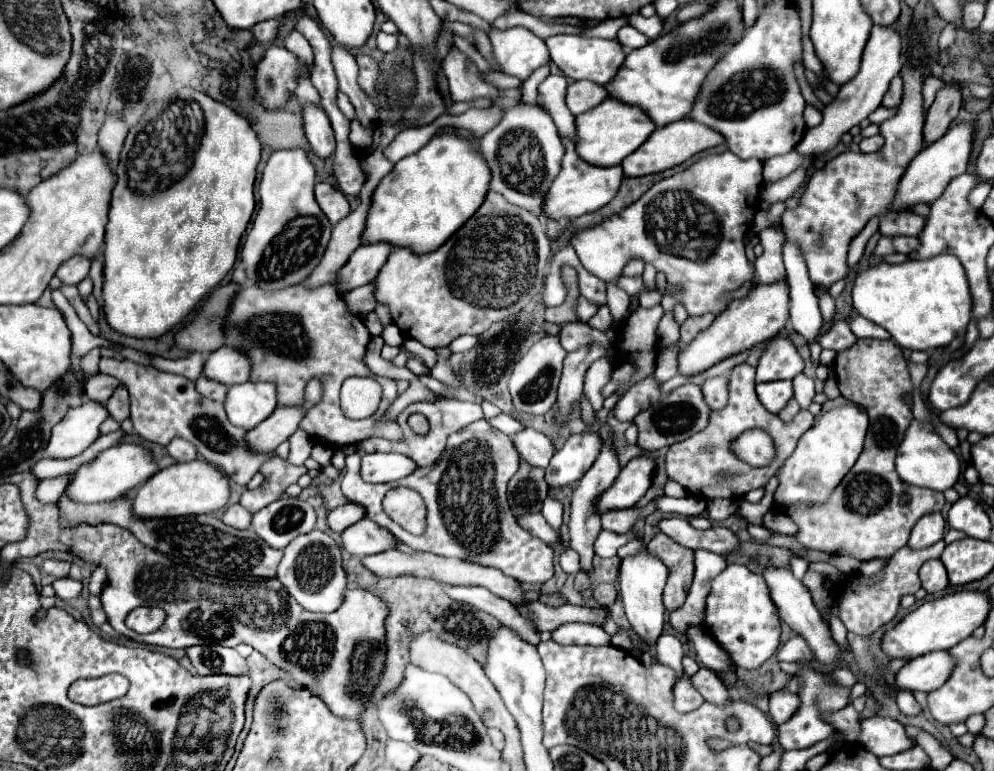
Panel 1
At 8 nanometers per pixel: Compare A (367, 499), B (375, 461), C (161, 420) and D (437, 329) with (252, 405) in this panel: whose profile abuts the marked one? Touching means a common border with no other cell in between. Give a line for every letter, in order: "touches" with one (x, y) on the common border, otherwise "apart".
A: apart
B: apart
C: touches (230, 421)
D: apart

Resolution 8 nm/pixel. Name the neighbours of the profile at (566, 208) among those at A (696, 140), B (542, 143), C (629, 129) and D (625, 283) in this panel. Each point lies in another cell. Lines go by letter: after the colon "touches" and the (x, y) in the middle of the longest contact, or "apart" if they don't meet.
A: touches (623, 170)
B: touches (555, 178)
C: touches (592, 163)
D: apart

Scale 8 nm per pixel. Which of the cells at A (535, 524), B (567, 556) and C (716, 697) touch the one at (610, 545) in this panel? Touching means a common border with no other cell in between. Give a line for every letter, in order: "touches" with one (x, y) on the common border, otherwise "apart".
A: apart
B: apart
C: apart

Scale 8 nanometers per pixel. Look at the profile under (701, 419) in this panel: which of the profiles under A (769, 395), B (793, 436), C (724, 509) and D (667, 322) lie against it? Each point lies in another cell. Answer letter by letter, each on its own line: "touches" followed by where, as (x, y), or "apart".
A: apart
B: touches (694, 433)
C: apart
D: apart

